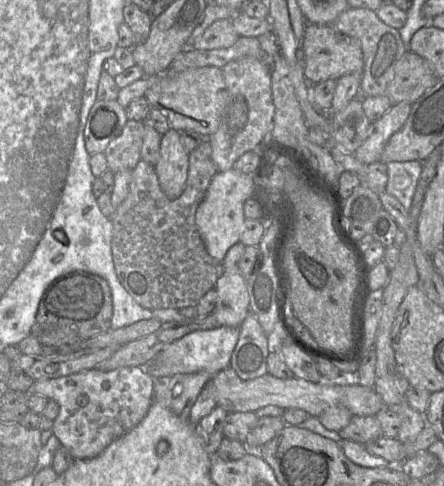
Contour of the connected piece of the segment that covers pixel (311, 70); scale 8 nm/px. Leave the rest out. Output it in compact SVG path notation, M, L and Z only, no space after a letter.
M308 23L304 33L303 50L304 74L312 83L319 84L329 79L338 80L351 73L362 75L364 60L359 41L343 36L333 25Z

